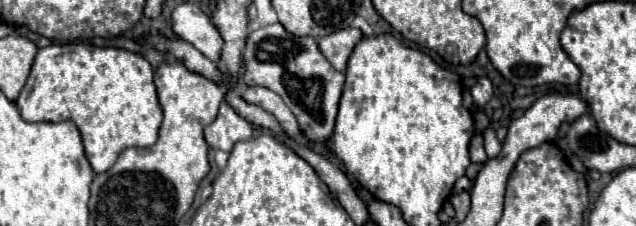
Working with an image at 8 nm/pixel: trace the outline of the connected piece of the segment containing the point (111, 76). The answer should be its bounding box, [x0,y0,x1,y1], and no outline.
[16,43,162,173]

